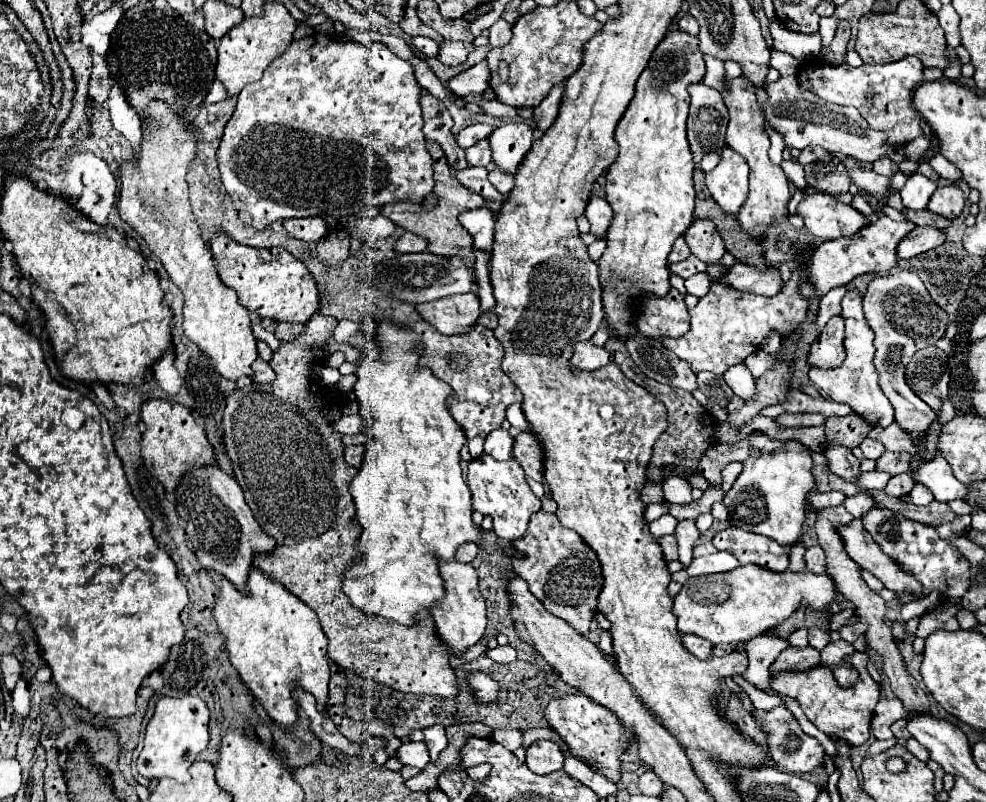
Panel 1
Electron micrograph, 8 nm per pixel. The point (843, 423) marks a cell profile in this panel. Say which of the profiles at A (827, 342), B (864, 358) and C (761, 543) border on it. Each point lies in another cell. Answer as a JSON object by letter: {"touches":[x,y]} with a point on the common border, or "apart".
{"A":"apart","B":{"touches":[862,417]},"C":"apart"}

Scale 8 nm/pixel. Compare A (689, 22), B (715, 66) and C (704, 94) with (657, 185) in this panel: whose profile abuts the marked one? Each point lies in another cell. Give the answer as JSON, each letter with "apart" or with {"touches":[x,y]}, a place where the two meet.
{"A":{"touches":[686,31]},"B":{"touches":[705,67]},"C":{"touches":[687,119]}}

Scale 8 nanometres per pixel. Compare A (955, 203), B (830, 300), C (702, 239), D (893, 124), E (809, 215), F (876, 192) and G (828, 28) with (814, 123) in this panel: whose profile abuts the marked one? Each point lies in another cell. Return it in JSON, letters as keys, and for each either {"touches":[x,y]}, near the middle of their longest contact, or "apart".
{"A":"apart","B":"apart","C":"apart","D":{"touches":[849,106]},"E":"apart","F":{"touches":[846,154]},"G":"apart"}

